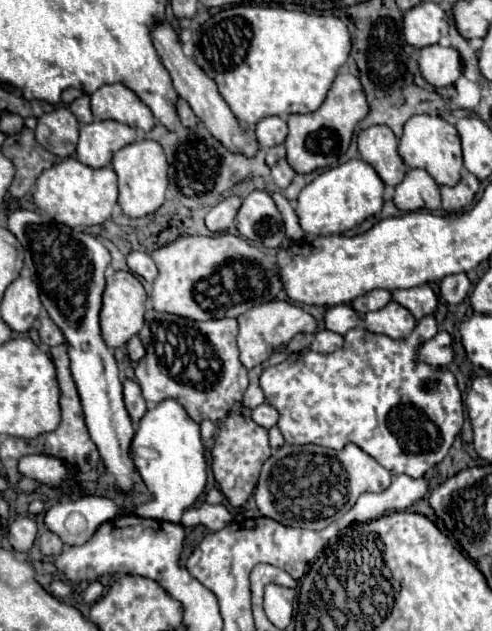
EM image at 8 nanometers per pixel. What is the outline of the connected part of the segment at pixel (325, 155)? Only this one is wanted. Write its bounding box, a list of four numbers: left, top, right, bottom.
[285,73,369,173]

